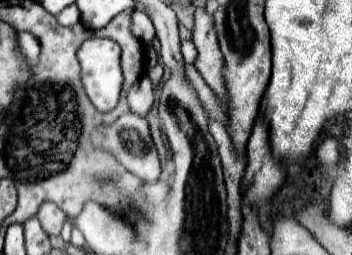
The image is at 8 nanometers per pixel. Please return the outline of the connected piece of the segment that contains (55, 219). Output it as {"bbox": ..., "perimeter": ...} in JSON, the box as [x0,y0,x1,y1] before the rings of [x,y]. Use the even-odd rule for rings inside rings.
{"bbox":[37,202,67,236],"perimeter":[[[43,202],[39,212],[37,212],[37,218],[43,226],[43,230],[49,234],[49,236],[59,236],[61,228],[63,228],[63,222],[67,220],[67,216],[63,214],[63,210],[59,210],[53,202]]]}

